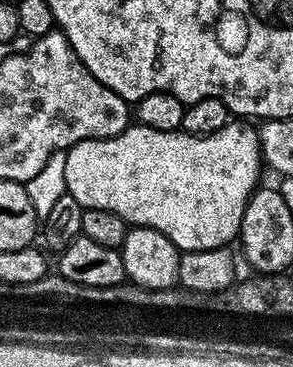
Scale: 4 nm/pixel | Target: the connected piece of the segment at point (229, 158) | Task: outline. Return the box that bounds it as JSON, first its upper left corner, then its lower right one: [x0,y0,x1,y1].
[64,122,260,253]

